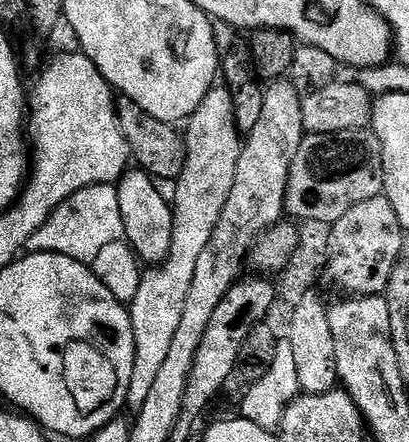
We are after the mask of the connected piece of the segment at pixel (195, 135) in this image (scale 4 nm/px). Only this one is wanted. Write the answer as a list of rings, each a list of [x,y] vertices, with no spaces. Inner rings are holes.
[[[223,85],[211,88],[205,101],[201,101],[186,120],[186,127],[185,165],[173,183],[173,245],[169,247],[166,263],[144,270],[141,289],[137,289],[137,297],[129,304],[135,334],[133,377],[127,394],[127,407],[131,409],[143,408],[169,354],[169,344],[181,325],[181,313],[185,313],[197,257],[201,257],[205,245],[209,245],[209,237],[213,237],[213,229],[217,229],[217,221],[221,221],[221,209],[225,209],[225,201],[229,201],[229,193],[233,193],[237,161],[245,142],[233,113],[233,97]]]

